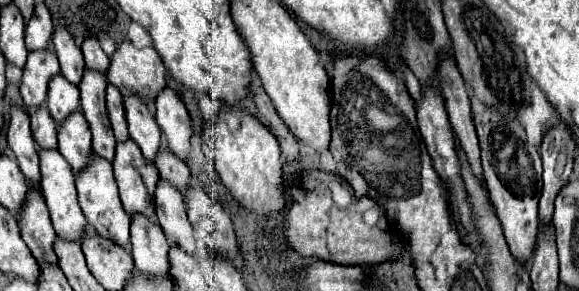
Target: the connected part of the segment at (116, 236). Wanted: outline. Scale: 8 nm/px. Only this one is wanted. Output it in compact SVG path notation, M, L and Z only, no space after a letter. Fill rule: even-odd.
M94 154L94 160L90 162L90 166L76 176L76 190L78 190L80 208L82 208L88 224L94 228L94 232L100 234L102 238L112 240L118 246L130 244L130 222L132 220L130 220L130 214L126 214L126 210L122 208L116 180L112 176L112 164L104 158L100 158L98 154Z

